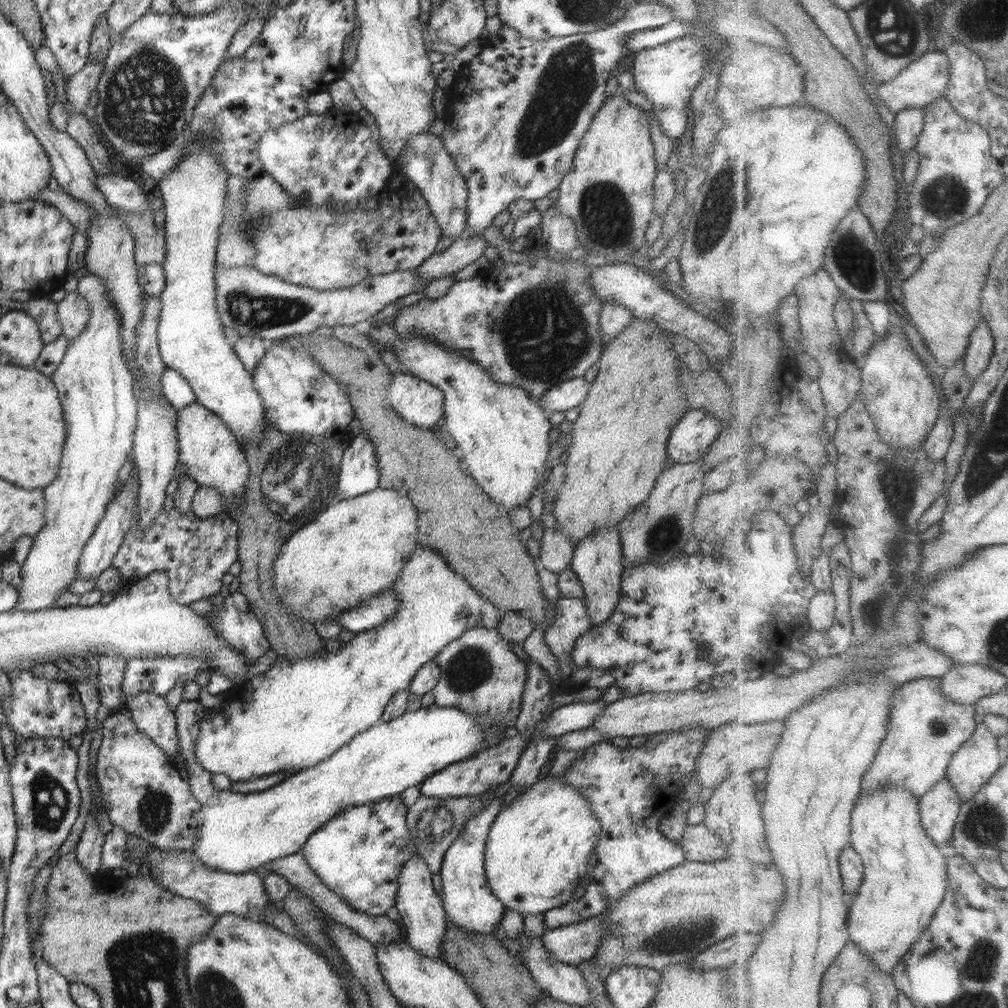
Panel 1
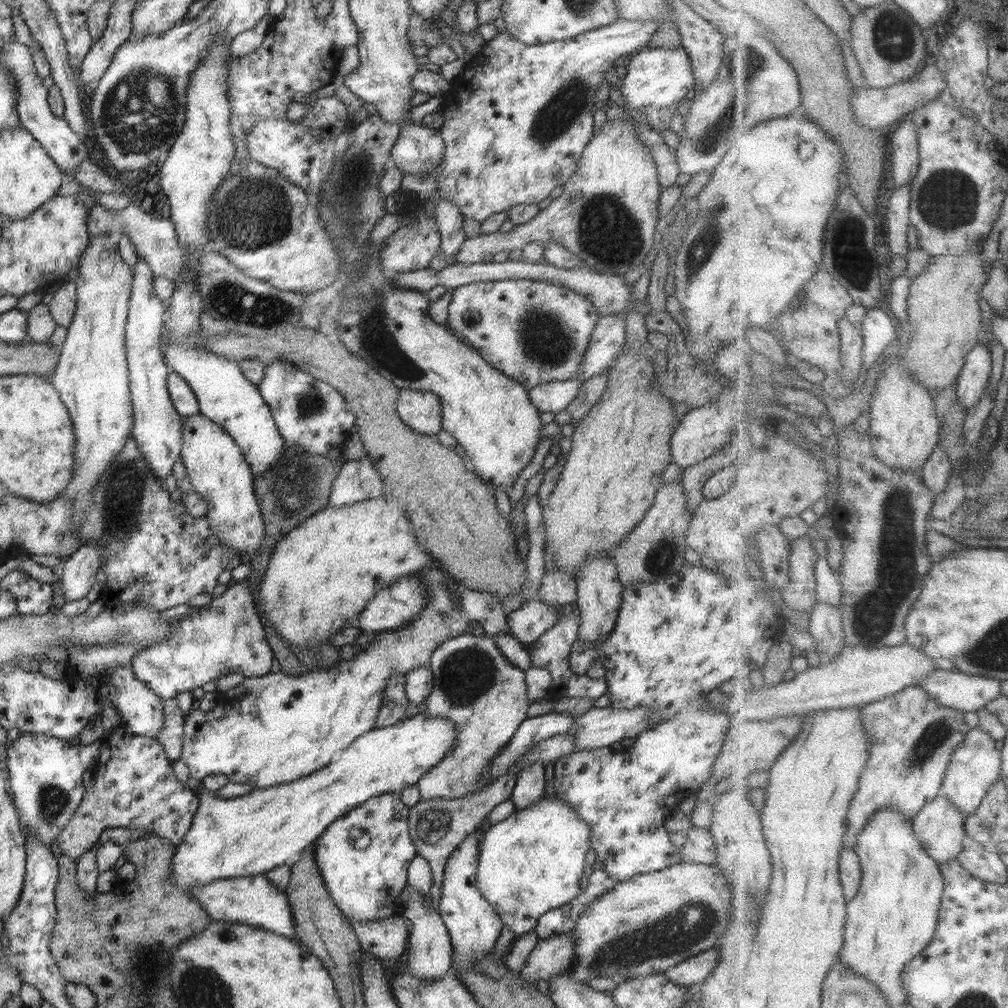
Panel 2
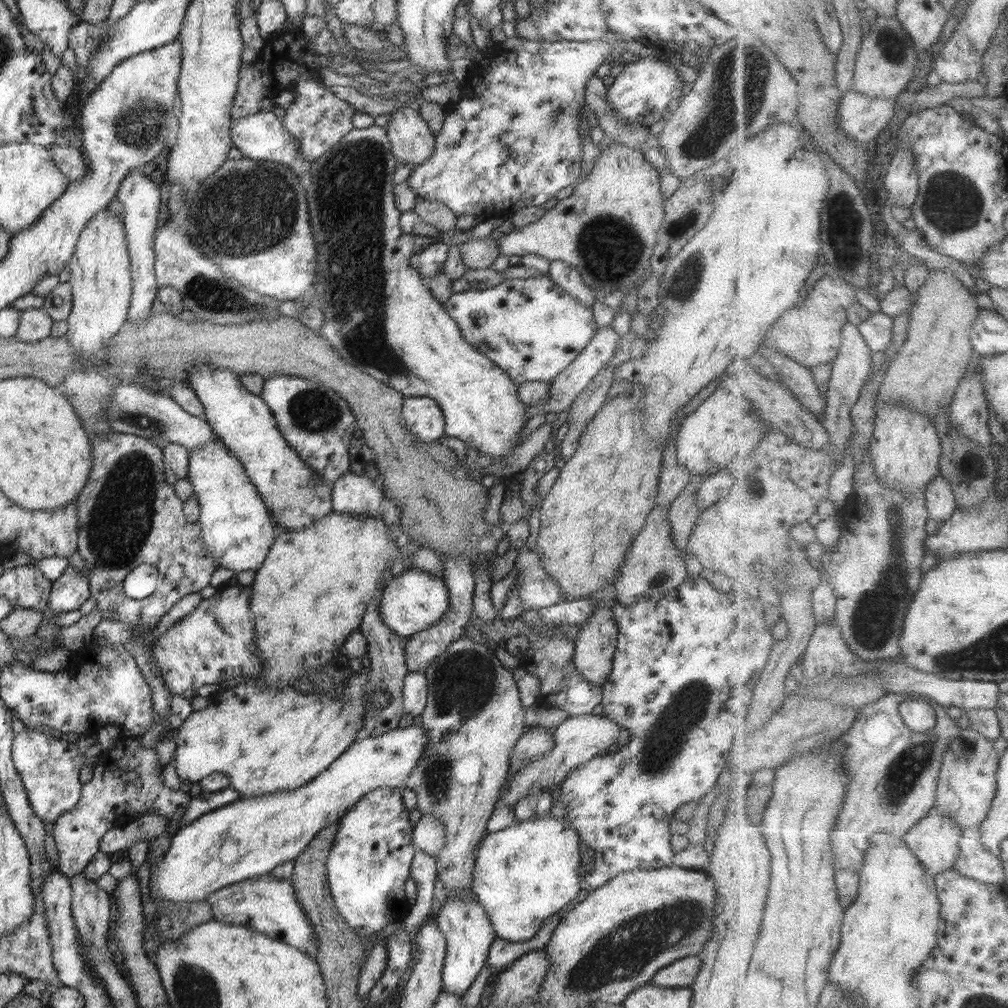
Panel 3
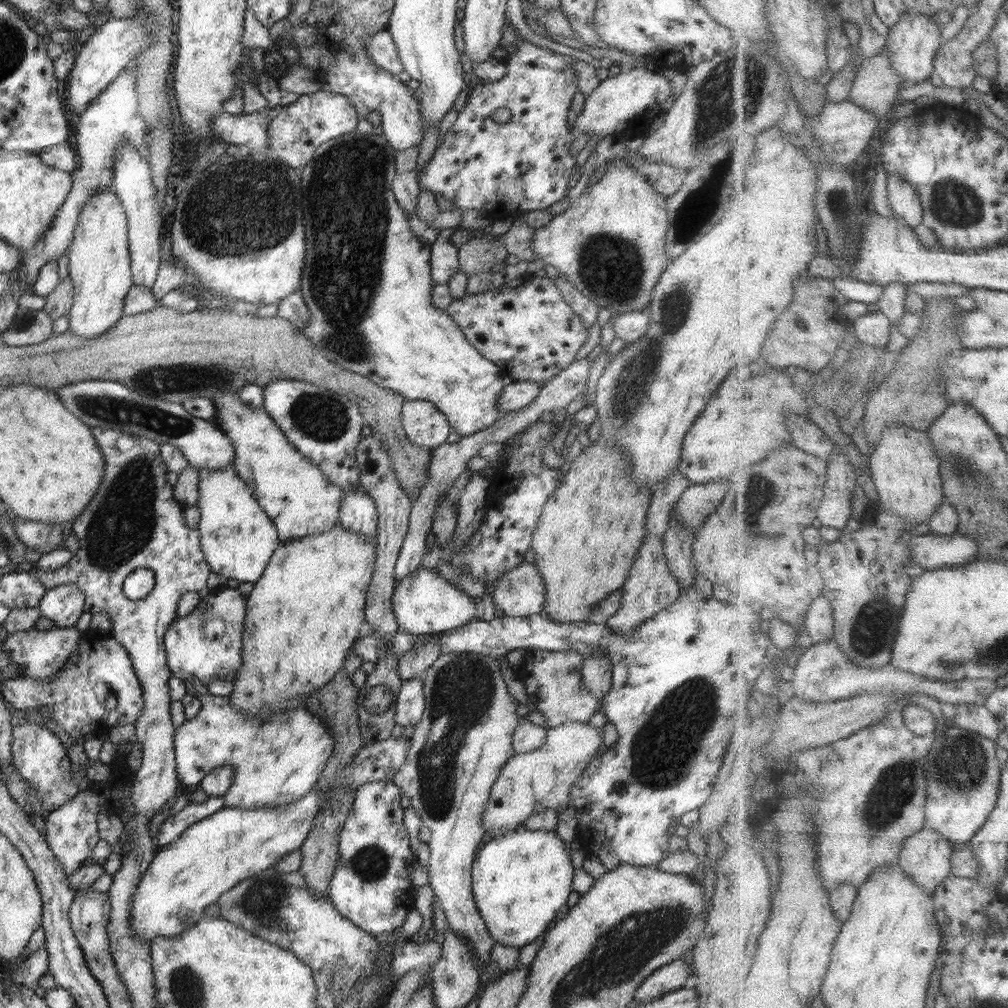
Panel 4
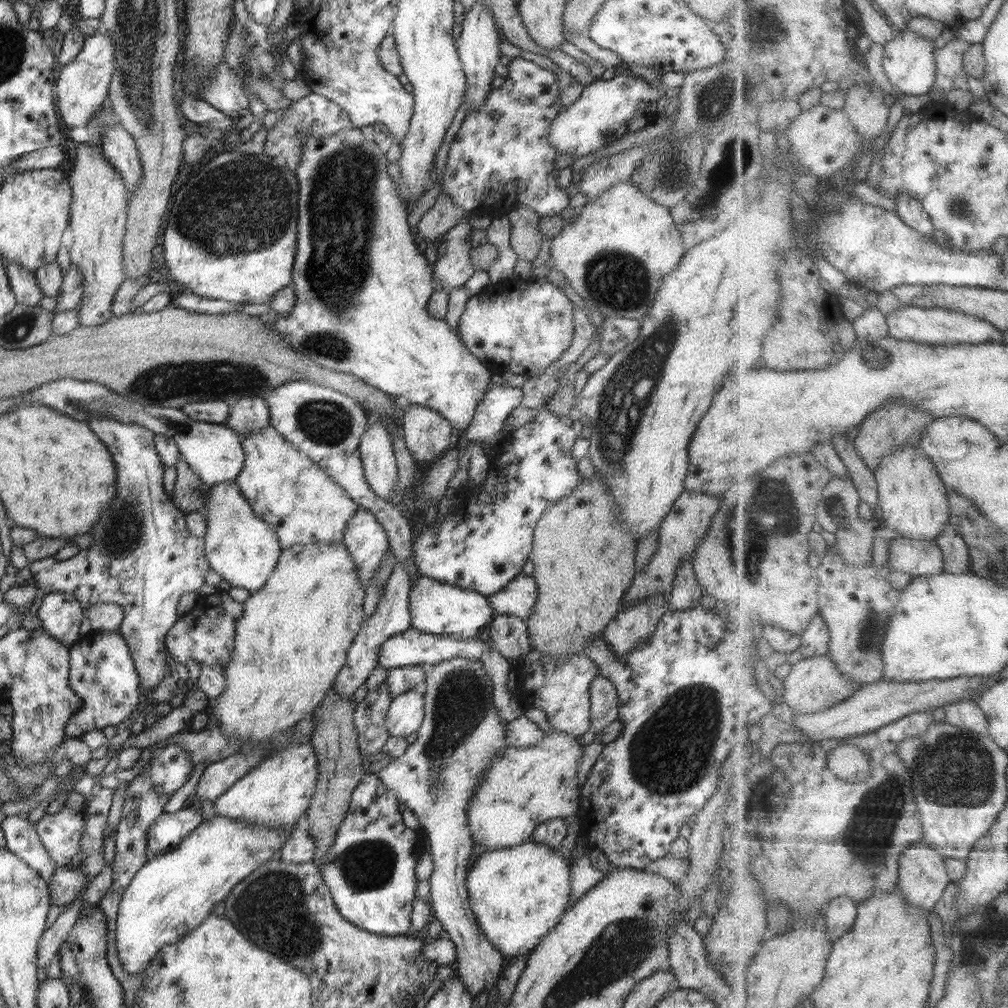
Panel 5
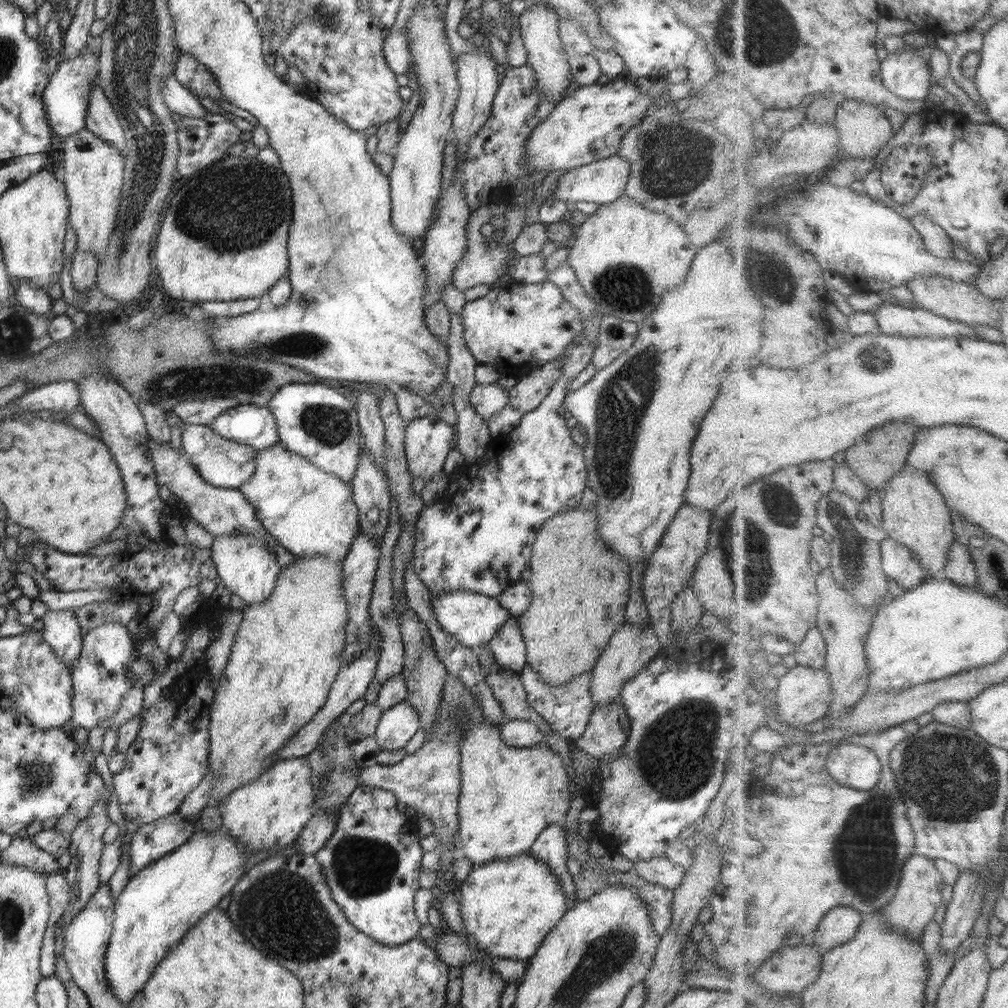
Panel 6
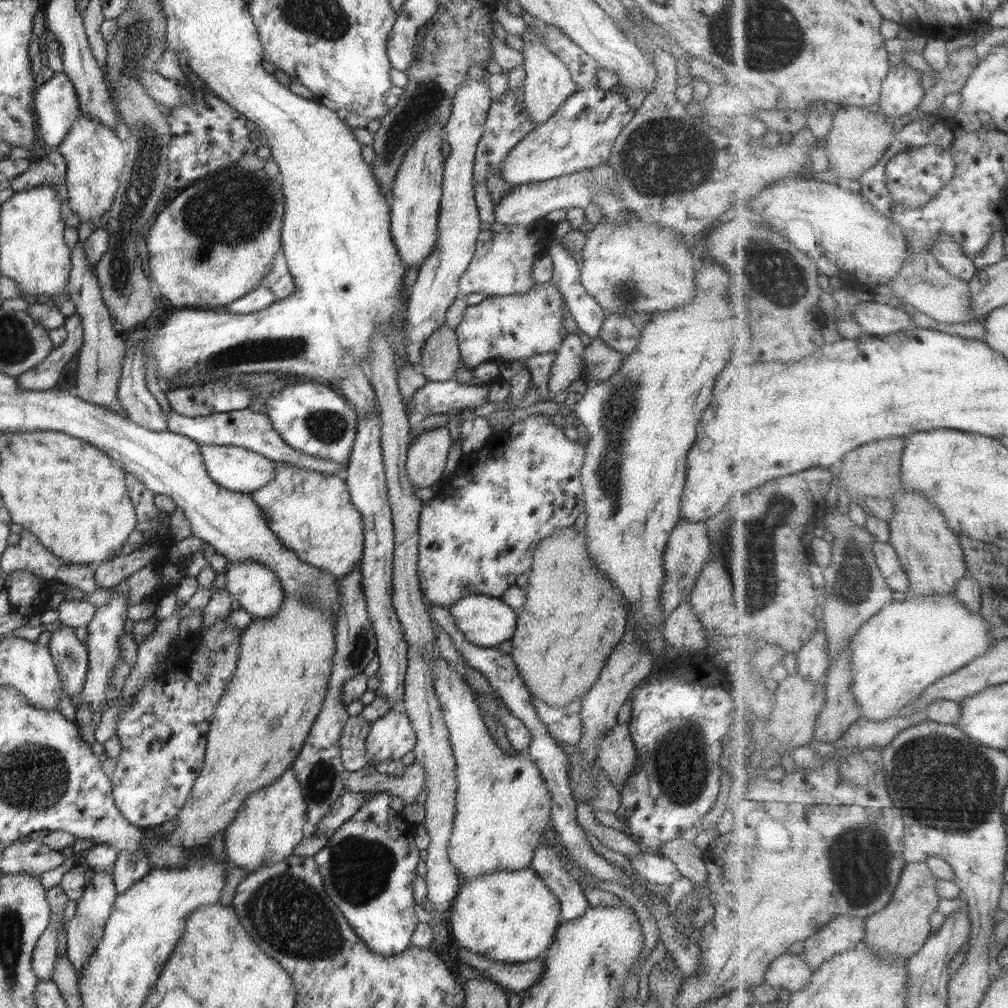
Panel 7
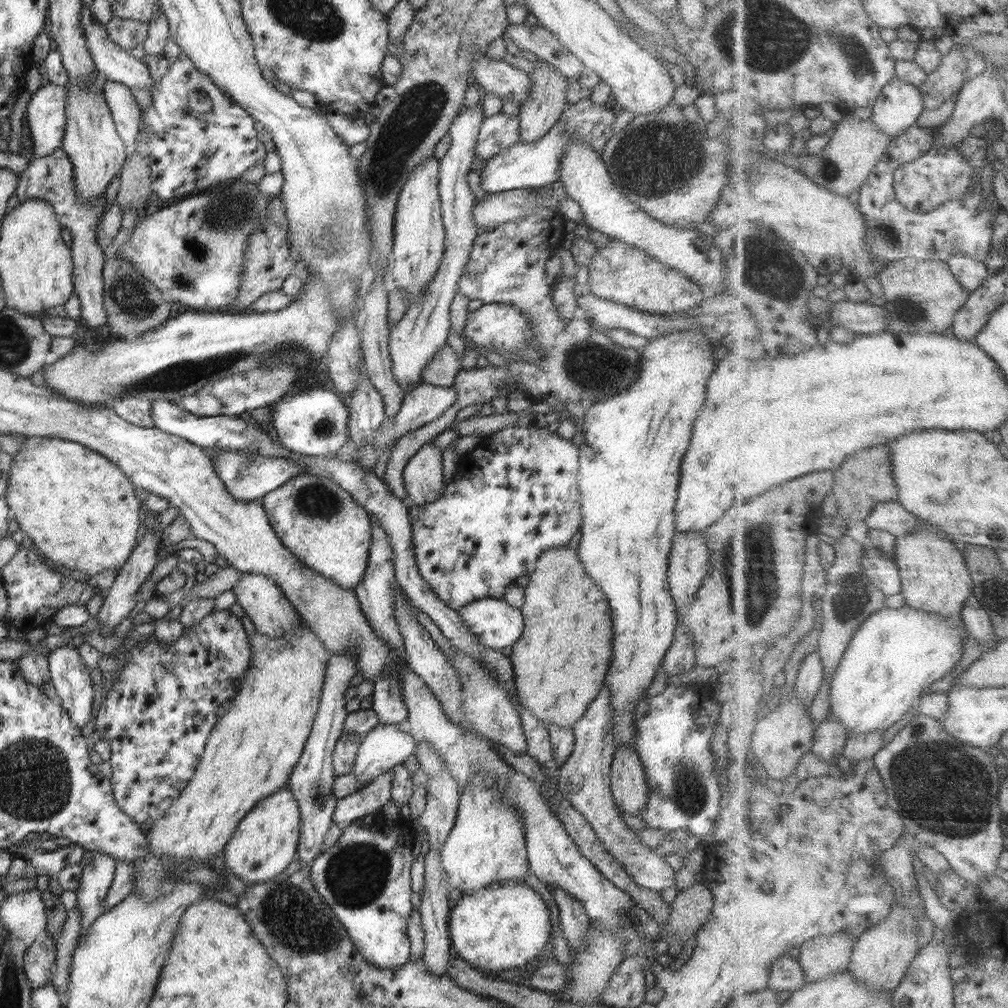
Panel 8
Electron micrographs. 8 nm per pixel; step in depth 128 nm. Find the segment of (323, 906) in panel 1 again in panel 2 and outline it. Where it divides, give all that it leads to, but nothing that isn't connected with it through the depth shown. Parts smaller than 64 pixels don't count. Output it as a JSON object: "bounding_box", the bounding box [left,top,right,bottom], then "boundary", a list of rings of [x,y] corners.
{"bounding_box":[348,913,408,962],"boundary":[[[397,913],[382,920],[358,922],[348,918],[348,923],[358,937],[362,949],[381,961],[398,962],[403,958],[408,944],[408,919]]]}

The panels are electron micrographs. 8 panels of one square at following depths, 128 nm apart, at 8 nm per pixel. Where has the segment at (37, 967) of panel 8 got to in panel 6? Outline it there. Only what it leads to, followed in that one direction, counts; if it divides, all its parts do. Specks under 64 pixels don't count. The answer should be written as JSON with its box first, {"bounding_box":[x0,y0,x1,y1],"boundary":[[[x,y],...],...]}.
{"bounding_box":[40,872,70,977],"boundary":[[[64,872],[48,874],[46,878],[46,890],[49,896],[51,912],[48,921],[48,928],[44,933],[42,950],[40,953],[40,974],[43,977],[54,977],[56,961],[56,939],[54,936],[54,926],[66,912],[66,907],[70,904],[70,884],[66,882]]]}

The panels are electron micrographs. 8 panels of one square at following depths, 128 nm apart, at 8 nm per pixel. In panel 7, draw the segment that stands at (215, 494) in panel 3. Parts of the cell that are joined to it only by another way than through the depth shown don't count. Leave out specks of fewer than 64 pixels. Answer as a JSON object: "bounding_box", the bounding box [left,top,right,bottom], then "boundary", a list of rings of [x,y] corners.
{"bounding_box":[226,562,284,618],"boundary":[[[230,562],[226,564],[226,585],[233,599],[253,618],[272,618],[282,608],[284,589],[278,576],[258,562]]]}

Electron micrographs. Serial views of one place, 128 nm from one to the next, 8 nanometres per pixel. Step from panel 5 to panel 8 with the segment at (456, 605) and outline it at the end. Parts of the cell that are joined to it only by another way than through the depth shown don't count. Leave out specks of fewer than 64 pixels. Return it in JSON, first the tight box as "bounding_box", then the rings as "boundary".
{"bounding_box":[458,598,524,652],"boundary":[[[503,598],[474,600],[462,606],[458,614],[470,632],[479,637],[480,644],[494,650],[506,652],[524,630],[522,611]]]}

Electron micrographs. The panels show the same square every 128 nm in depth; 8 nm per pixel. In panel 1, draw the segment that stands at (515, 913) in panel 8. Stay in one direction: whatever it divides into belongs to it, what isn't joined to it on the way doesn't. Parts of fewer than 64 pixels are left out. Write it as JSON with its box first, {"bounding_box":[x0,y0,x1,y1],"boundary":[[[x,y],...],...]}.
{"bounding_box":[484,776,602,917],"boundary":[[[563,776],[555,780],[541,779],[528,792],[519,794],[510,805],[502,807],[492,823],[484,854],[484,876],[488,888],[506,909],[520,912],[523,917],[564,906],[573,900],[576,887],[584,884],[592,870],[588,859],[595,852],[600,833],[602,824],[592,814],[592,806],[584,794],[565,784]]]}

